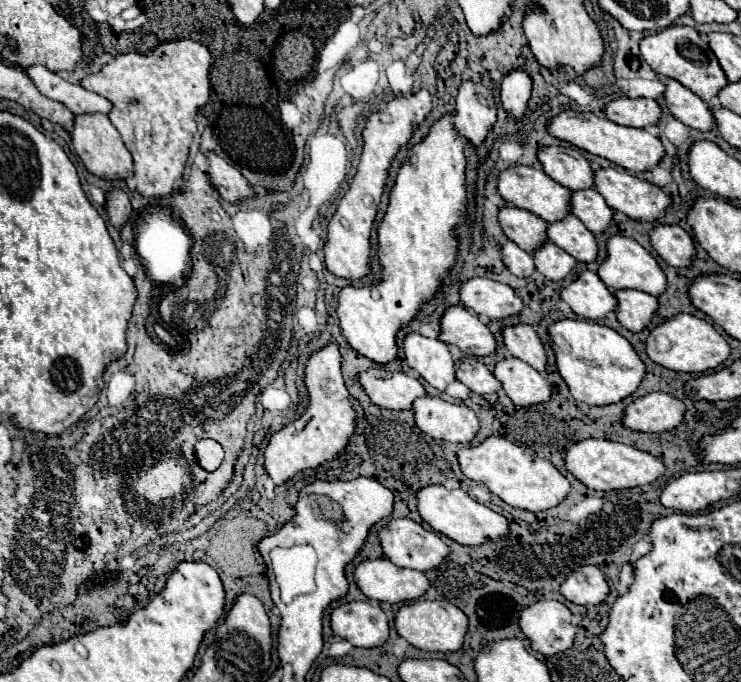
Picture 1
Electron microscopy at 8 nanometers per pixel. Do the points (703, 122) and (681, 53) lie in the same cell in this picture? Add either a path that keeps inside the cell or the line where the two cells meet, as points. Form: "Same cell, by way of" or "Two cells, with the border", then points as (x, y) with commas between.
Two cells, with the border (664, 78), (674, 78), (682, 86), (686, 86), (688, 90), (692, 90), (694, 94), (697, 94), (704, 102), (712, 104)

